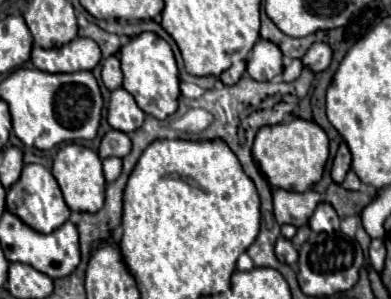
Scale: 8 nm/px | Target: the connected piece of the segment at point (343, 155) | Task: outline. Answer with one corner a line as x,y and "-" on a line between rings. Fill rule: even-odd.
340,143
340,149
334,157
334,163
332,163
332,179
334,183
342,183
346,173
350,171
350,151
348,151
348,145
346,143

